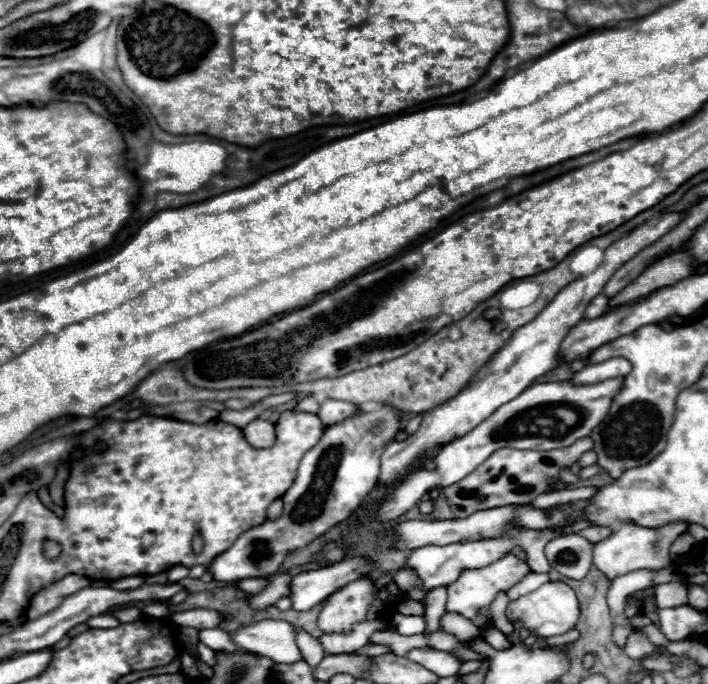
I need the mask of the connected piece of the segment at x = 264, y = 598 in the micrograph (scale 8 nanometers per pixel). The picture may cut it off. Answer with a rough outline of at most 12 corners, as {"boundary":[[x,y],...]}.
{"boundary":[[270,577],[260,595],[248,599],[250,607],[264,609],[290,593],[292,577]]}

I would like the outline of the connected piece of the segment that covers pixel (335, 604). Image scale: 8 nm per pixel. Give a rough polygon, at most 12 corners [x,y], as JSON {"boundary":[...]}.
{"boundary":[[356,579],[330,595],[320,611],[324,633],[364,621],[374,583]]}

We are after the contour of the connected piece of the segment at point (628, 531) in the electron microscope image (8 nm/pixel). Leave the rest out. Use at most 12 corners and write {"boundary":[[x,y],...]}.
{"boundary":[[620,523],[596,543],[608,577],[662,569],[690,523]]}

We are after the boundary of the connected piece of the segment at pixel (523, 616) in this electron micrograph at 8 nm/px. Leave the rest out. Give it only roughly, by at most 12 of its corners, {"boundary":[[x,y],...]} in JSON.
{"boundary":[[548,581],[510,601],[506,617],[532,635],[570,631],[580,615],[576,593]]}

